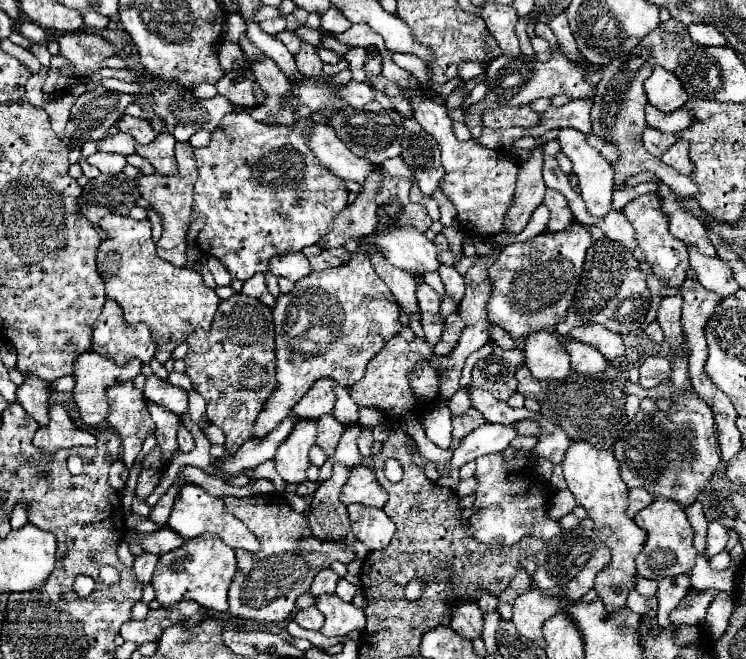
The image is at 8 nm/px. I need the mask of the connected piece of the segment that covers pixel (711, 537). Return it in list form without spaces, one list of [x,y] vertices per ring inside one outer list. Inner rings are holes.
[[[712,520],[708,524],[708,540],[706,540],[706,558],[716,556],[718,552],[722,552],[726,548],[728,542],[728,528],[720,524],[720,520]]]

